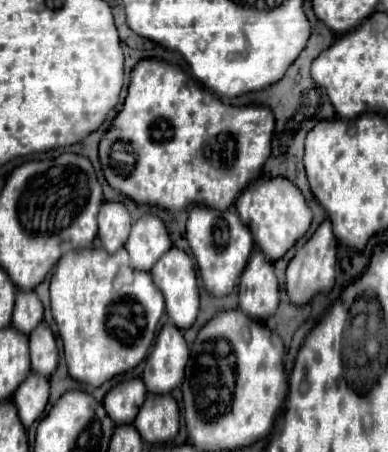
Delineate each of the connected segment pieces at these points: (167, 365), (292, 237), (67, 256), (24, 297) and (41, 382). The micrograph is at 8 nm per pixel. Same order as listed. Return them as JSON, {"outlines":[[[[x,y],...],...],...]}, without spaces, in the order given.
{"outlines":[[[[172,323],[164,325],[156,337],[156,343],[142,373],[142,381],[148,393],[172,393],[184,379],[186,361],[188,345],[182,337],[182,331],[176,329]]],[[[260,177],[254,183],[250,183],[246,191],[238,197],[236,211],[242,217],[242,223],[250,229],[250,233],[254,233],[256,247],[264,253],[264,257],[270,263],[282,259],[296,245],[296,241],[306,235],[312,223],[312,213],[302,193],[284,177]]],[[[82,249],[68,251],[60,257],[56,271],[50,281],[50,305],[52,315],[58,325],[58,335],[64,345],[64,359],[72,379],[88,383],[90,387],[102,387],[116,375],[124,375],[138,367],[148,357],[148,351],[154,343],[158,323],[162,317],[162,293],[152,283],[150,273],[130,271],[126,265],[128,253],[122,249],[116,255],[108,255],[100,249]]],[[[18,291],[16,305],[14,305],[14,317],[12,327],[20,333],[30,335],[38,325],[42,323],[42,303],[34,291]]],[[[30,373],[26,381],[18,387],[18,391],[12,397],[12,403],[18,409],[18,417],[24,427],[30,427],[44,411],[48,403],[48,391],[50,385],[44,377]]]]}

